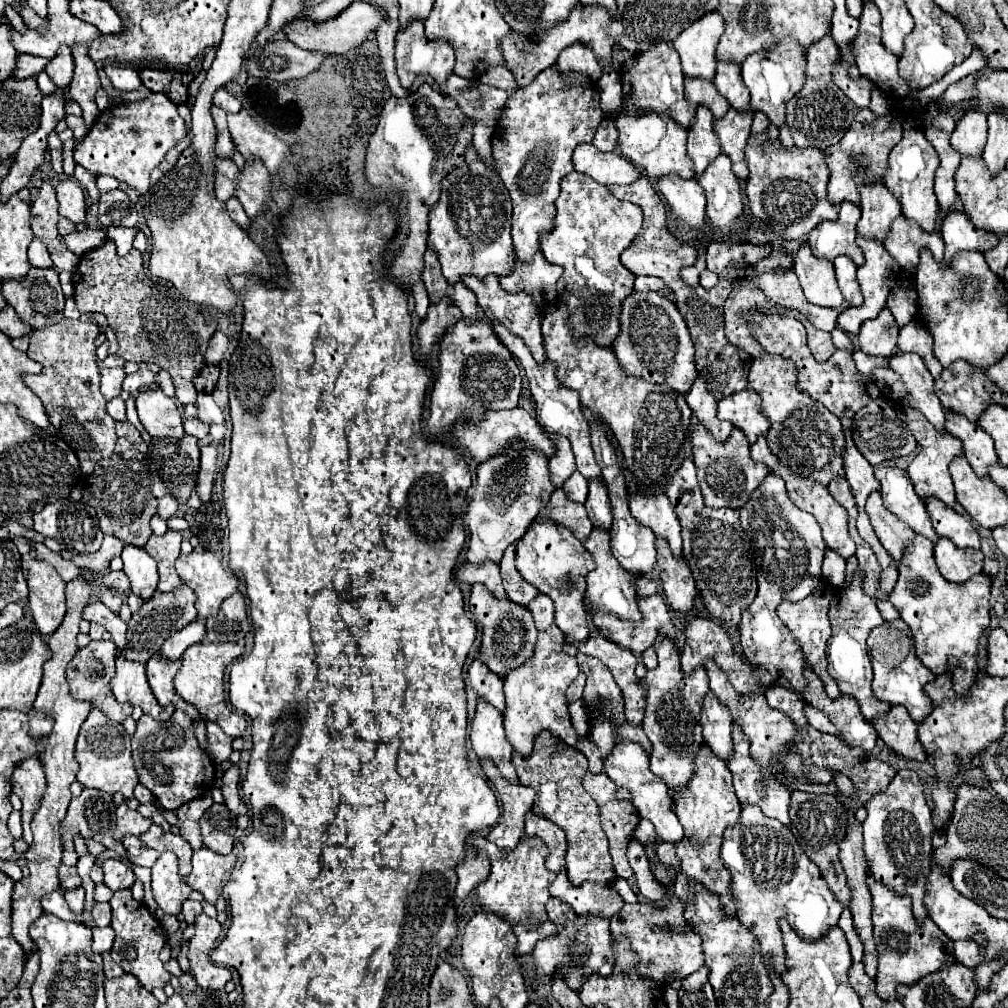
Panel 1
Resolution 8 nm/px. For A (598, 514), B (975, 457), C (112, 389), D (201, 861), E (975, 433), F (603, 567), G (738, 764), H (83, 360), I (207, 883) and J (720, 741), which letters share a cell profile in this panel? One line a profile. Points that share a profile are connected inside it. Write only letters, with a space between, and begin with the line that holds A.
A
B E
C
D I
F
G
H
J

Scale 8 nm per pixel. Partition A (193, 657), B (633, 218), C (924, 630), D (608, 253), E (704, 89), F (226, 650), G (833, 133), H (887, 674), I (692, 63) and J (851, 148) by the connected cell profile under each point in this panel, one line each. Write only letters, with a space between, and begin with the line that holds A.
A F
B D
C
E
G
H
I
J

